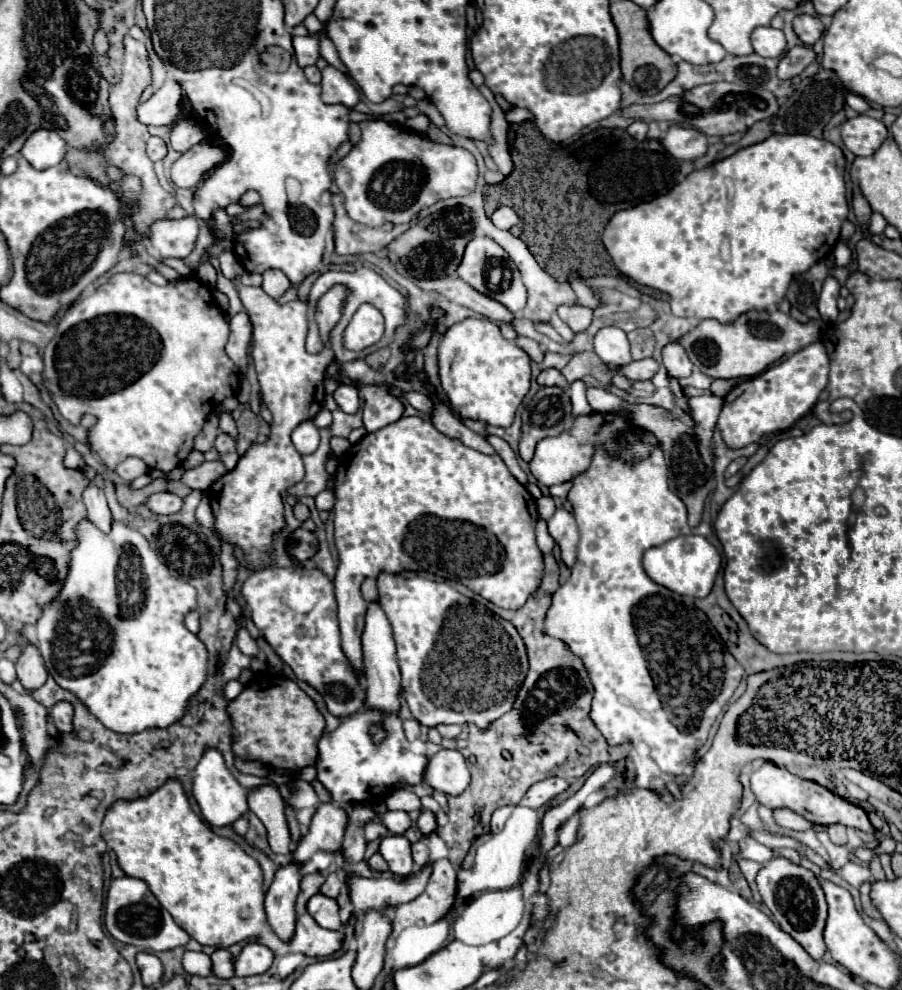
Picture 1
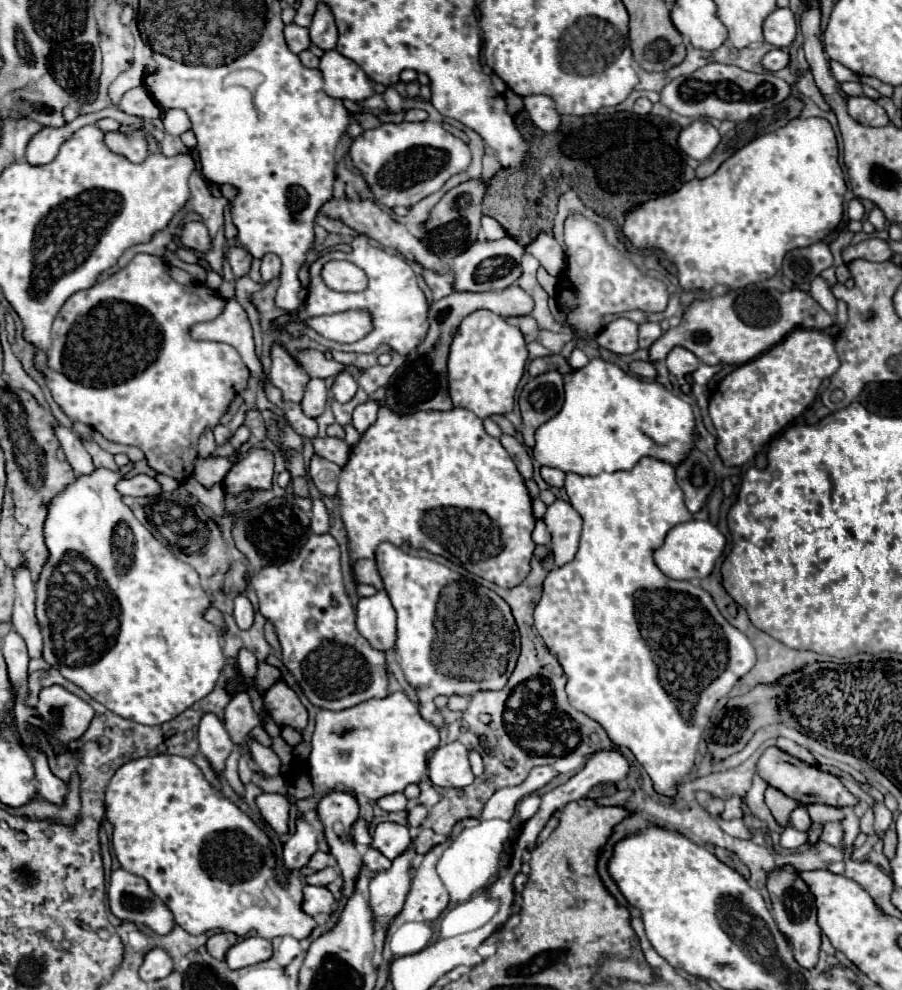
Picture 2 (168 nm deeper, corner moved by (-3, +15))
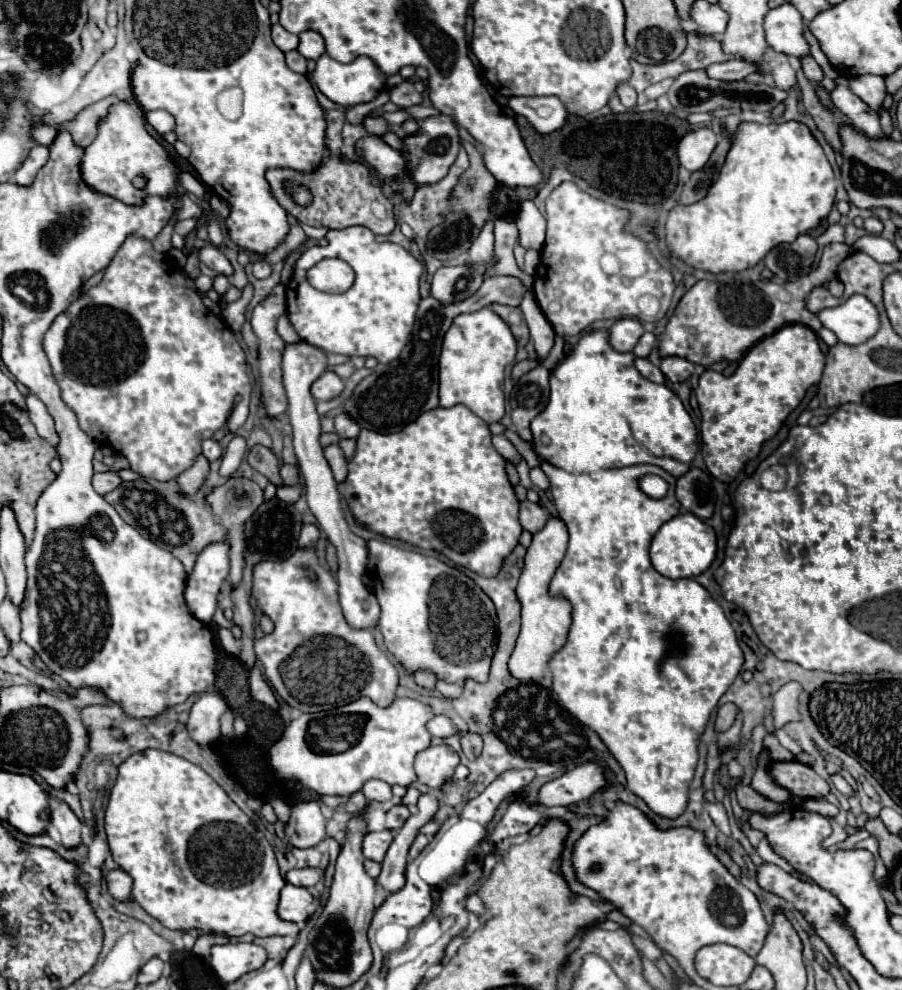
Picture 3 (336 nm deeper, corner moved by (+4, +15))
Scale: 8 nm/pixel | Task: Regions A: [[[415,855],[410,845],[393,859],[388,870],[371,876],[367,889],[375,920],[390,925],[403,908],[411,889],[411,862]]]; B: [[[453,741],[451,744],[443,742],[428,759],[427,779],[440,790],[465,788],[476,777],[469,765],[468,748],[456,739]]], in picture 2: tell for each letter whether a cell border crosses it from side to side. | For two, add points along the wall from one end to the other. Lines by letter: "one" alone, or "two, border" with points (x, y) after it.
A: one
B: one

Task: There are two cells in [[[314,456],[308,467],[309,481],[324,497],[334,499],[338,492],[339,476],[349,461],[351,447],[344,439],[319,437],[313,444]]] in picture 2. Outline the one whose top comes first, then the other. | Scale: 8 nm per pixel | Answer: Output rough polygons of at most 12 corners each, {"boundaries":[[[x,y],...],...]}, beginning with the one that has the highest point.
{"boundaries":[[[317,436],[314,454],[341,469],[351,447],[344,439]],[[314,454],[309,481],[324,497],[338,492],[340,466]]]}

